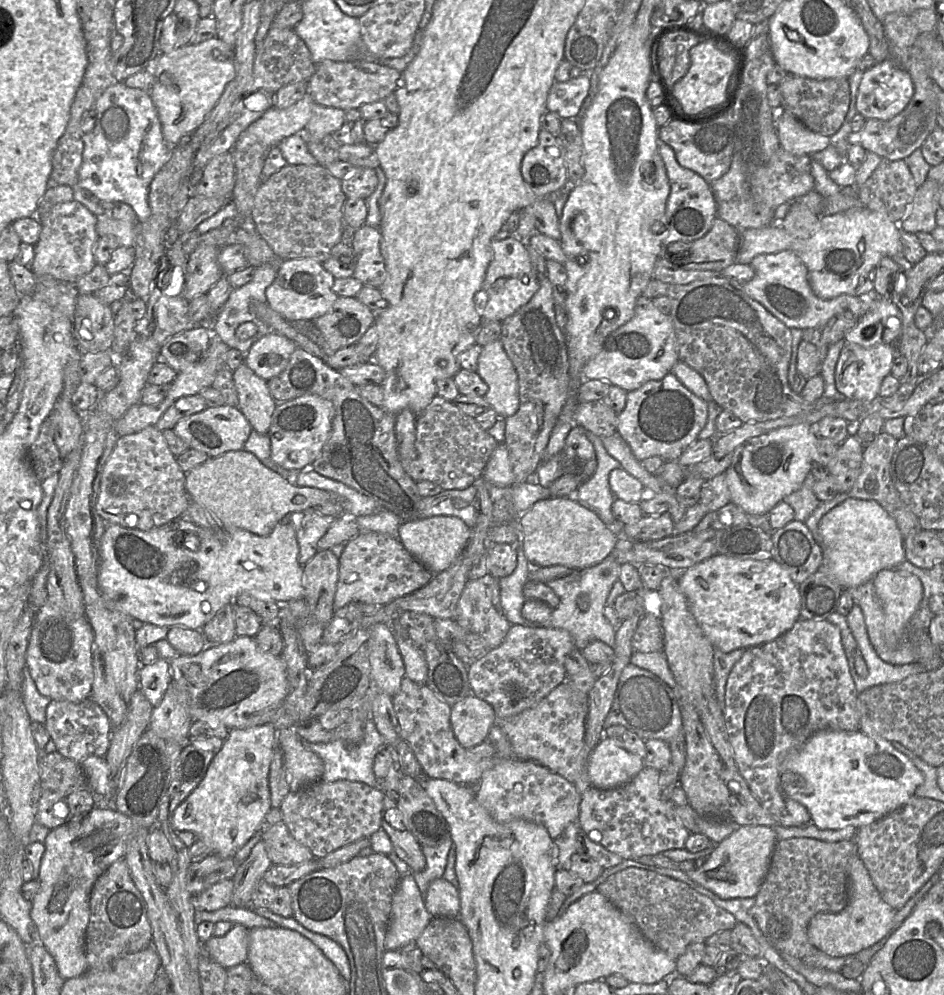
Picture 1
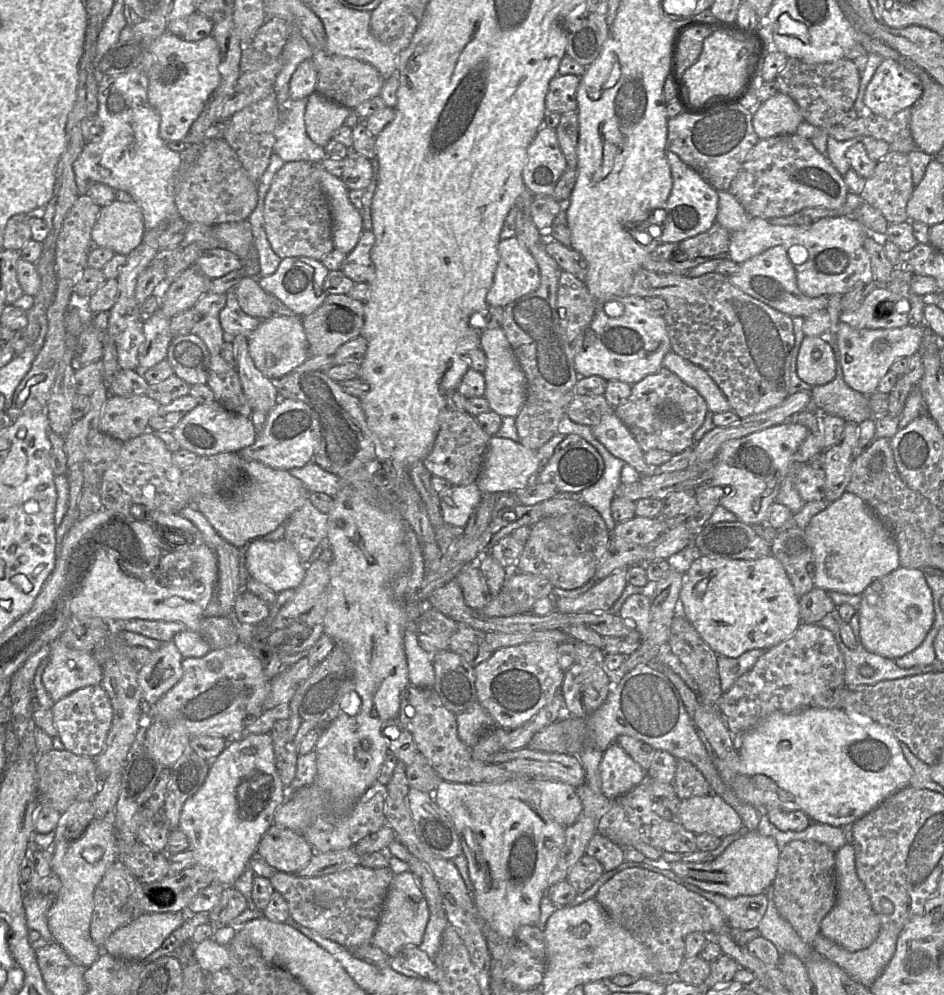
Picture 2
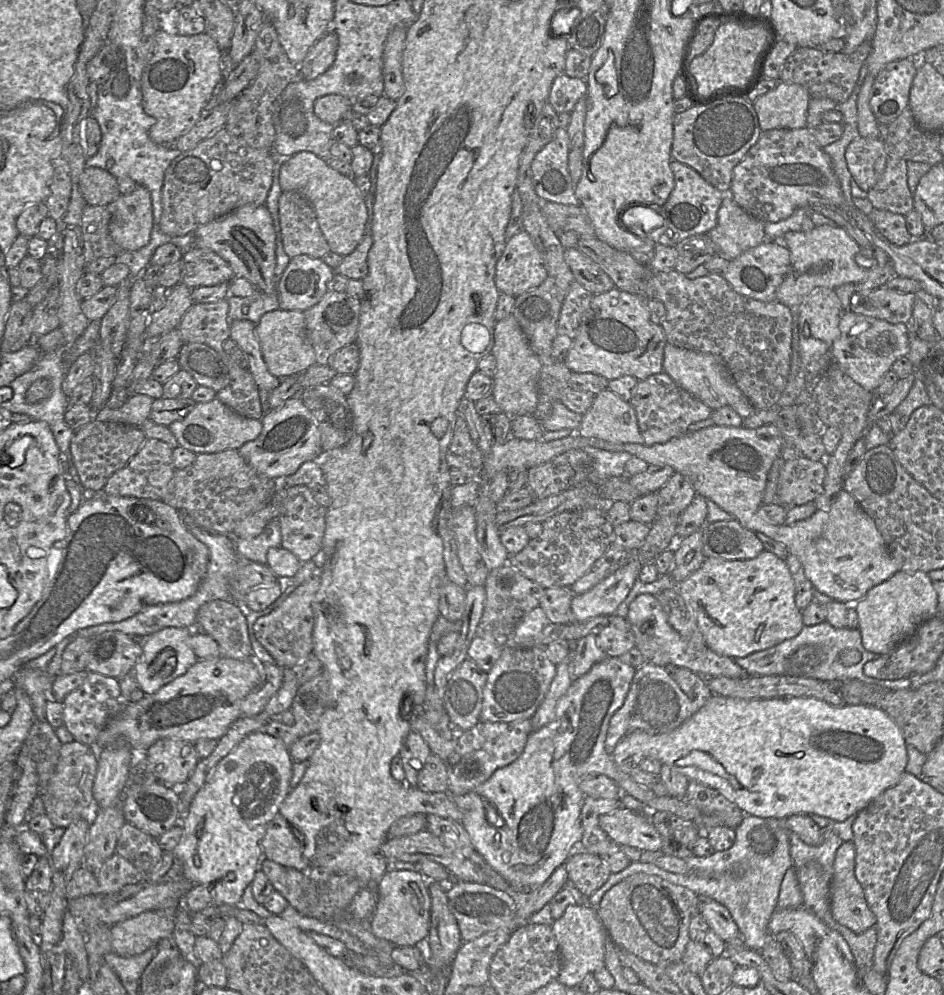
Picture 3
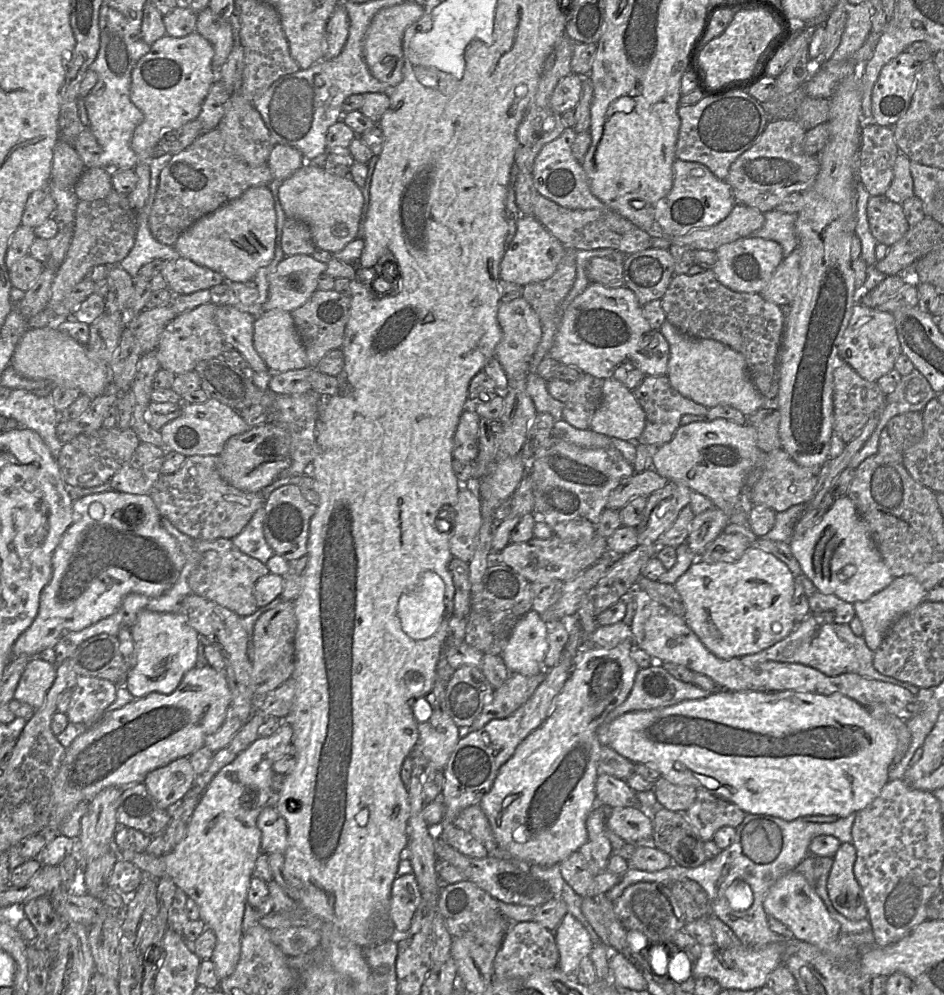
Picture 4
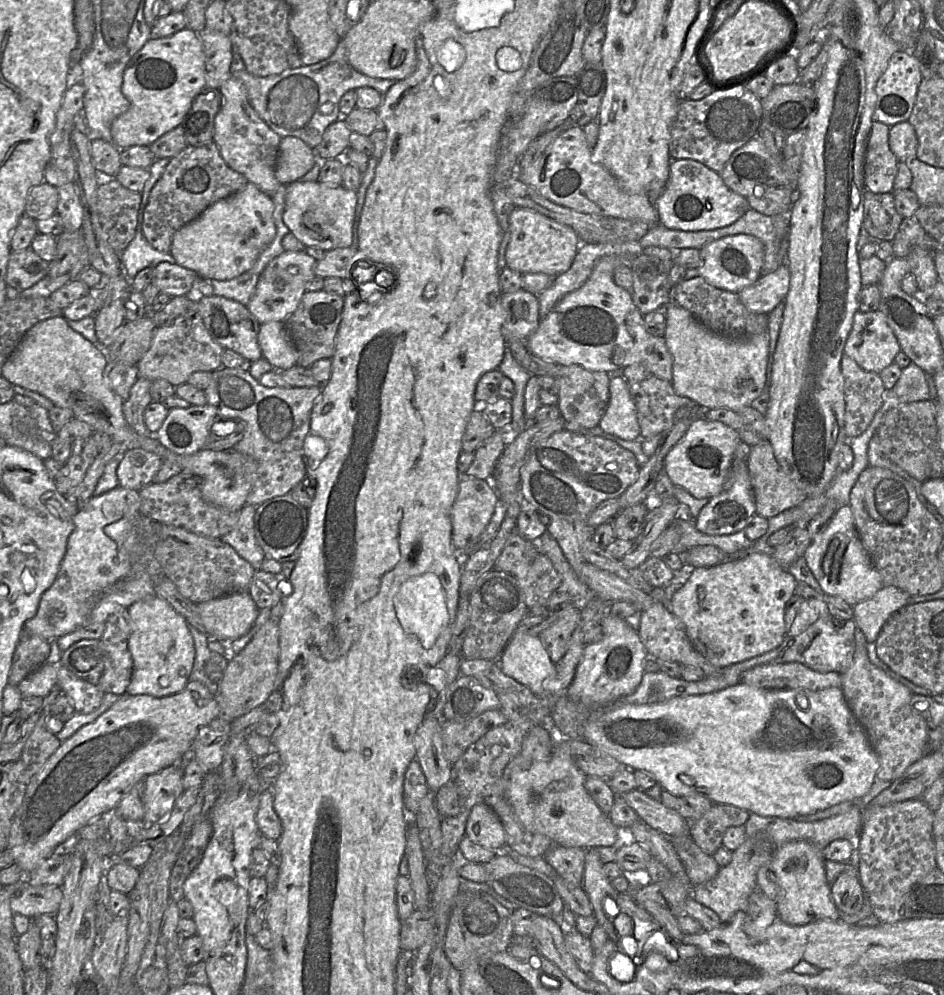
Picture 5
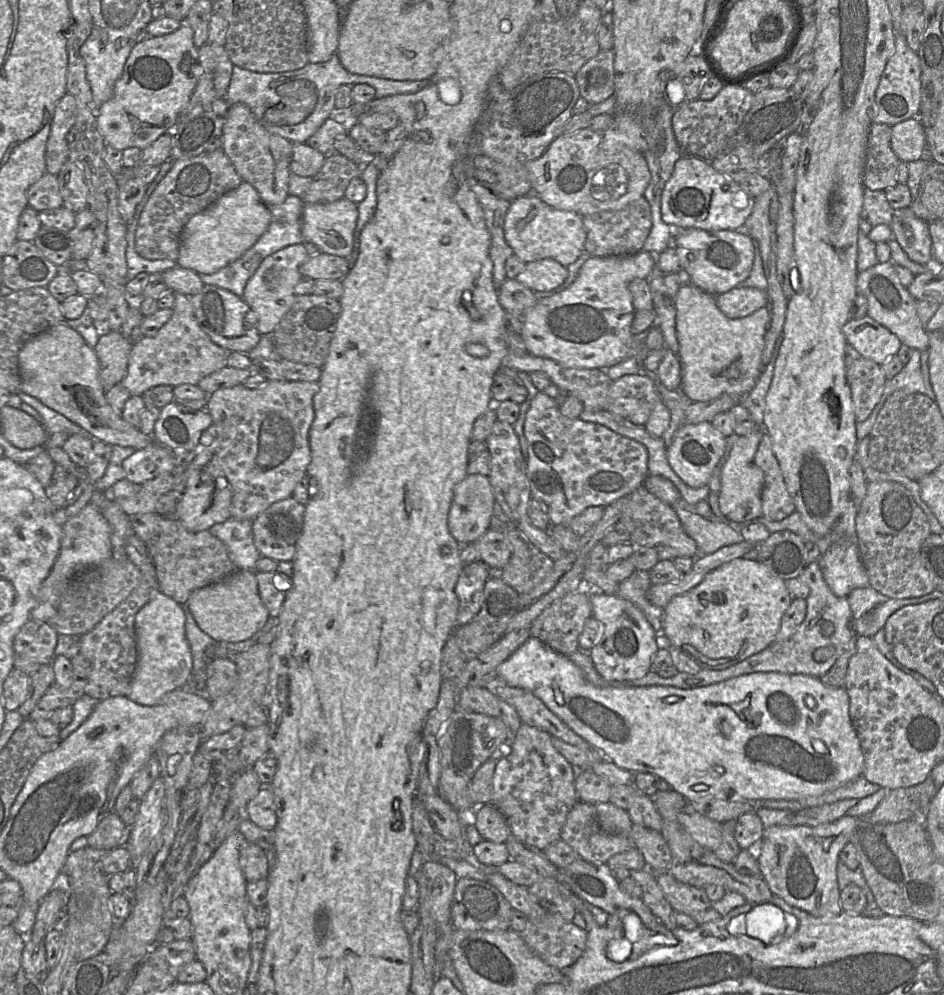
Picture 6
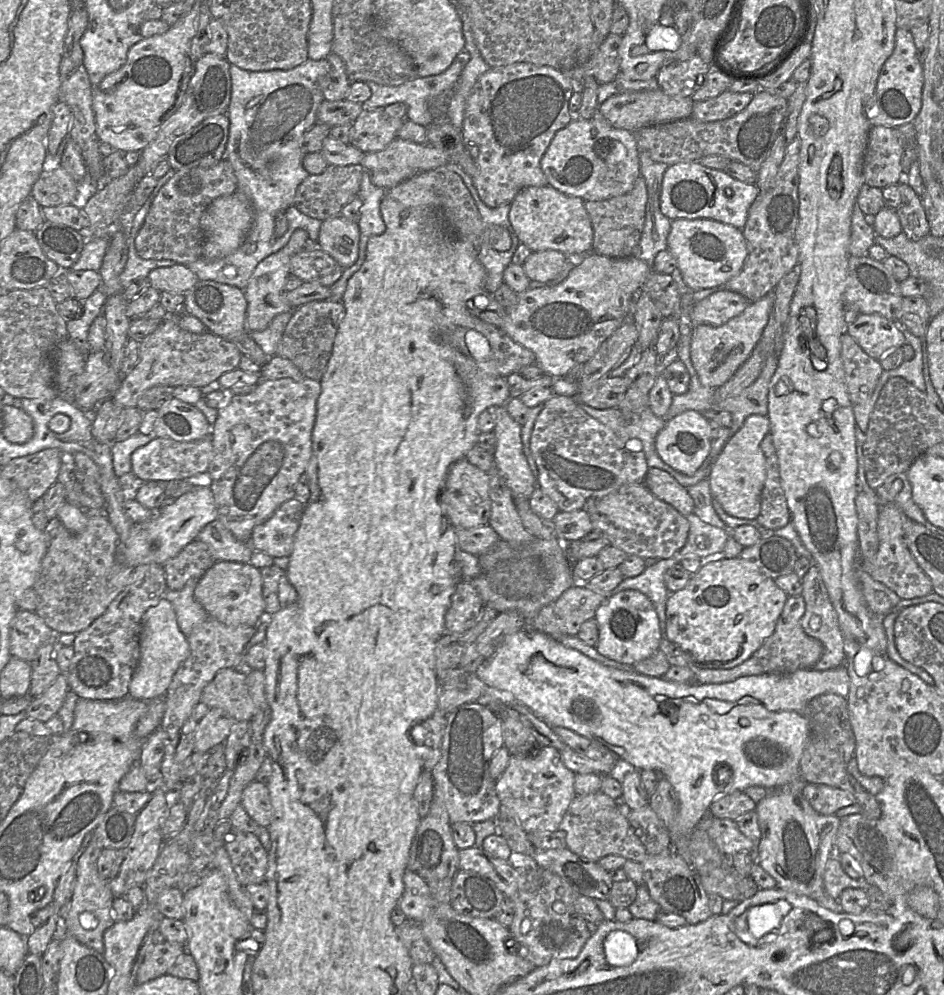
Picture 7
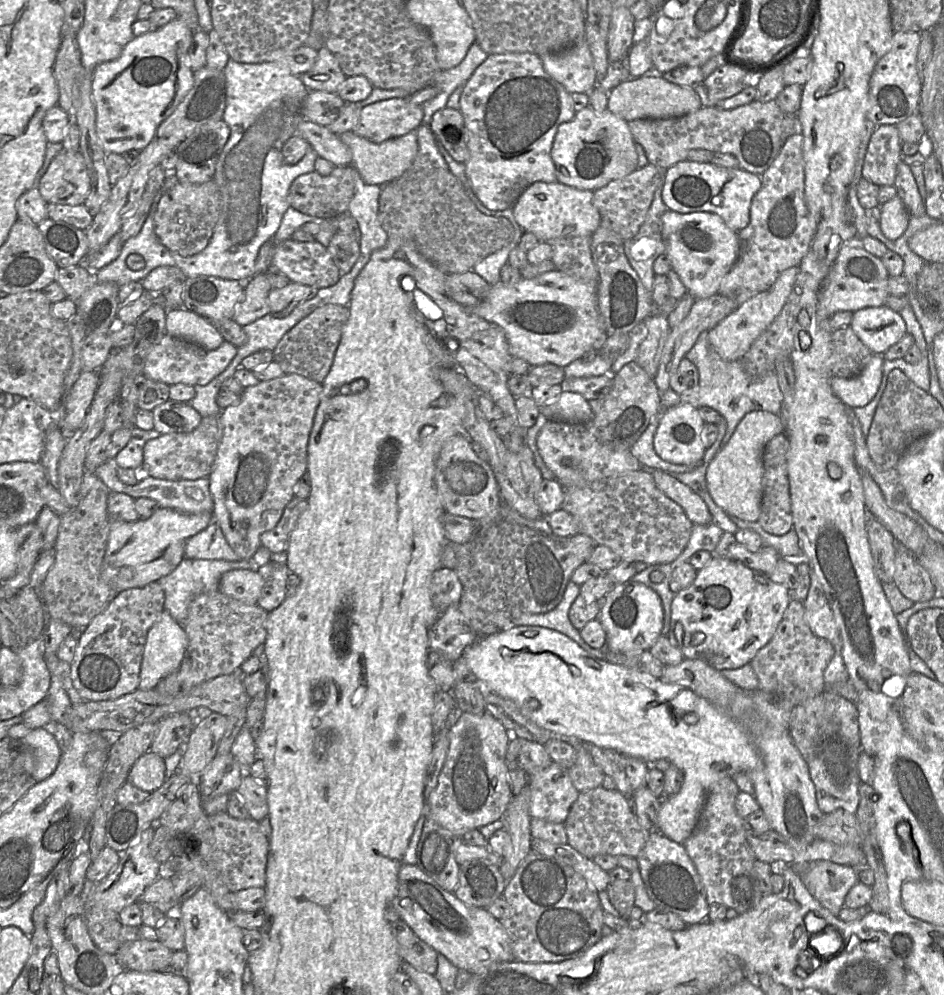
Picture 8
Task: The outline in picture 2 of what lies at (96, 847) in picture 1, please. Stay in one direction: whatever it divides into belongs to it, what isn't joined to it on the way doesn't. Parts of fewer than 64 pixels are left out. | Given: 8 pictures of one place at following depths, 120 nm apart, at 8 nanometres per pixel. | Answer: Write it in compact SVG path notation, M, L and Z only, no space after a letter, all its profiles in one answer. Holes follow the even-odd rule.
M93 819L82 836L68 844L59 844L51 849L51 869L57 875L62 887L47 912L47 923L53 940L57 942L77 964L88 968L101 955L101 950L90 935L90 924L93 914L94 891L107 869L117 861L117 832L114 825L103 820Z

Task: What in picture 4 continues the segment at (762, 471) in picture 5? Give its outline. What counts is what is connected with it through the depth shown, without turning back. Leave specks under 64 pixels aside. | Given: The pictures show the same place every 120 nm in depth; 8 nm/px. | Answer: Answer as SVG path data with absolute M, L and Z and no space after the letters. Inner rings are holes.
M782 449L768 453L764 470L750 491L753 506L766 506L783 512L797 504L808 503L818 482L819 470L800 466Z

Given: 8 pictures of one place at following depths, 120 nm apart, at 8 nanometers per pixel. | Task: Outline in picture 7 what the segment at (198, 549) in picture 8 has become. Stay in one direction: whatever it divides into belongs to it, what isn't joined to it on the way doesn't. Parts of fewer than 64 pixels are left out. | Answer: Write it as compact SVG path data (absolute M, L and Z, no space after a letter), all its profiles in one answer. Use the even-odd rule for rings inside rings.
M219 519L206 525L196 539L208 545L215 561L248 563L255 551L250 541L236 539Z

